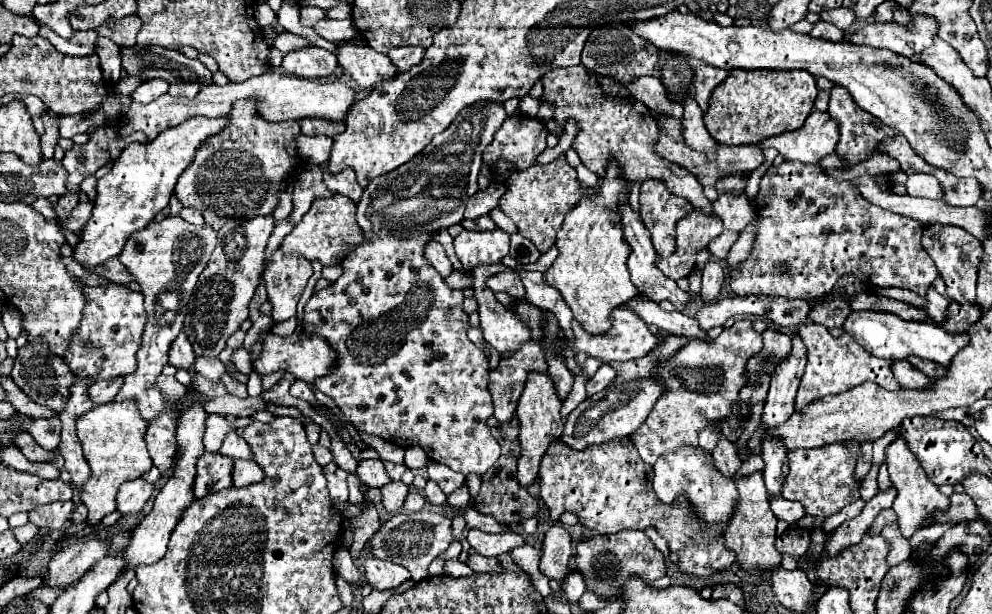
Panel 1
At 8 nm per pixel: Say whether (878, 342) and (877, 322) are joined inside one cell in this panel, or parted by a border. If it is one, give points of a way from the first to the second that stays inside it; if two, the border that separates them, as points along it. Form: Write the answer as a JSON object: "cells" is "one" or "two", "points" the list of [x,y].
{"cells":"one","points":[[878,332]]}

